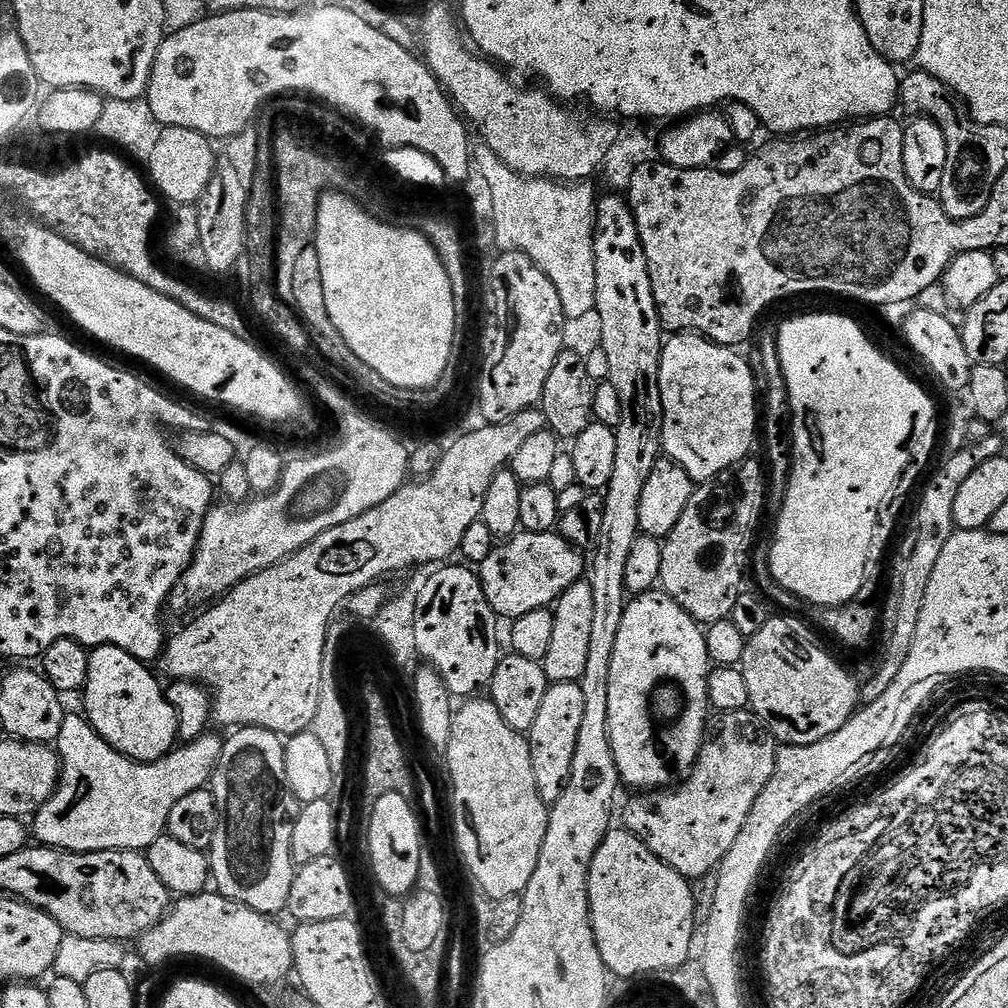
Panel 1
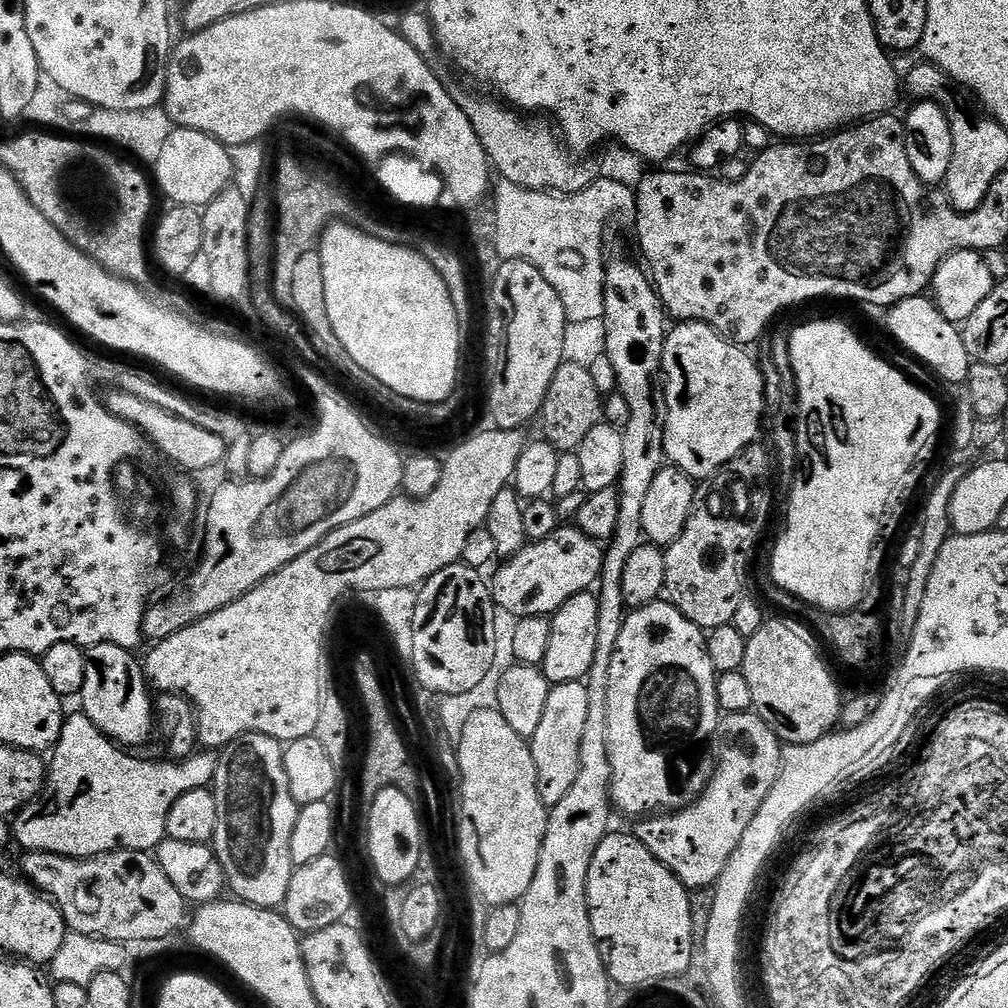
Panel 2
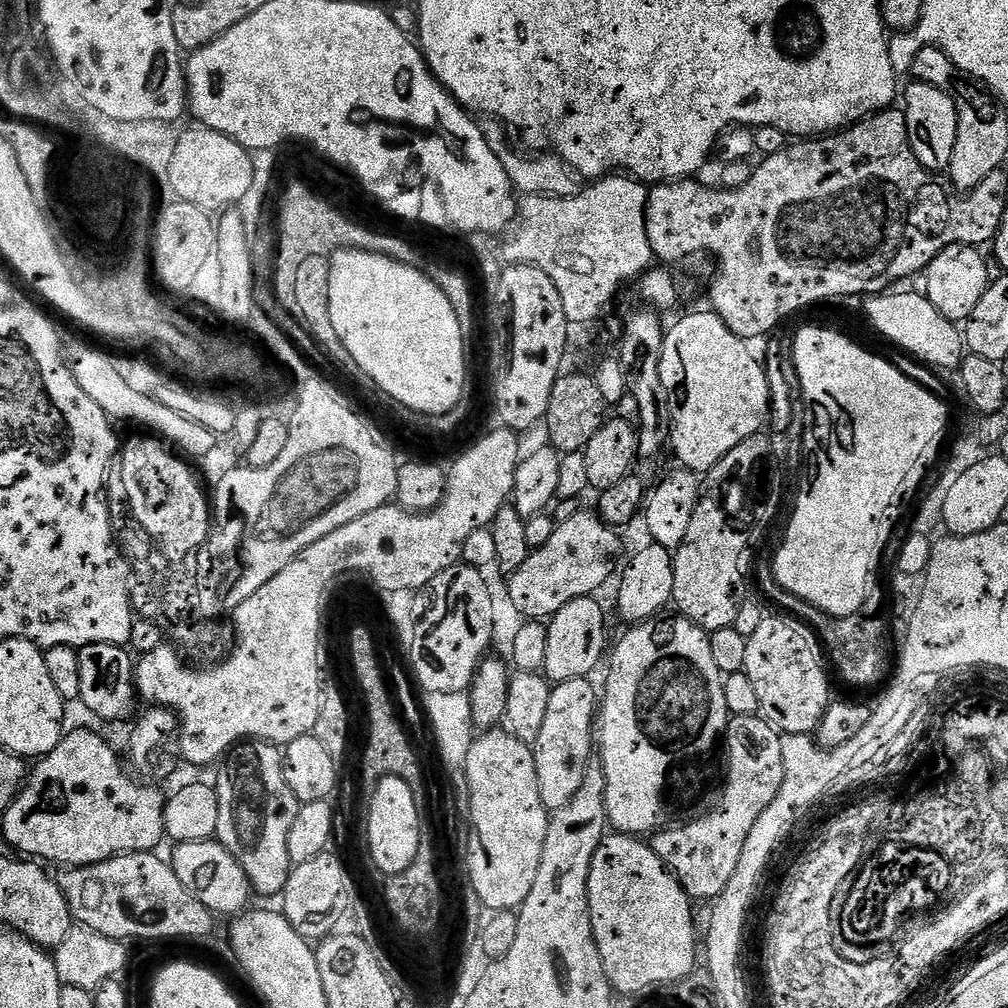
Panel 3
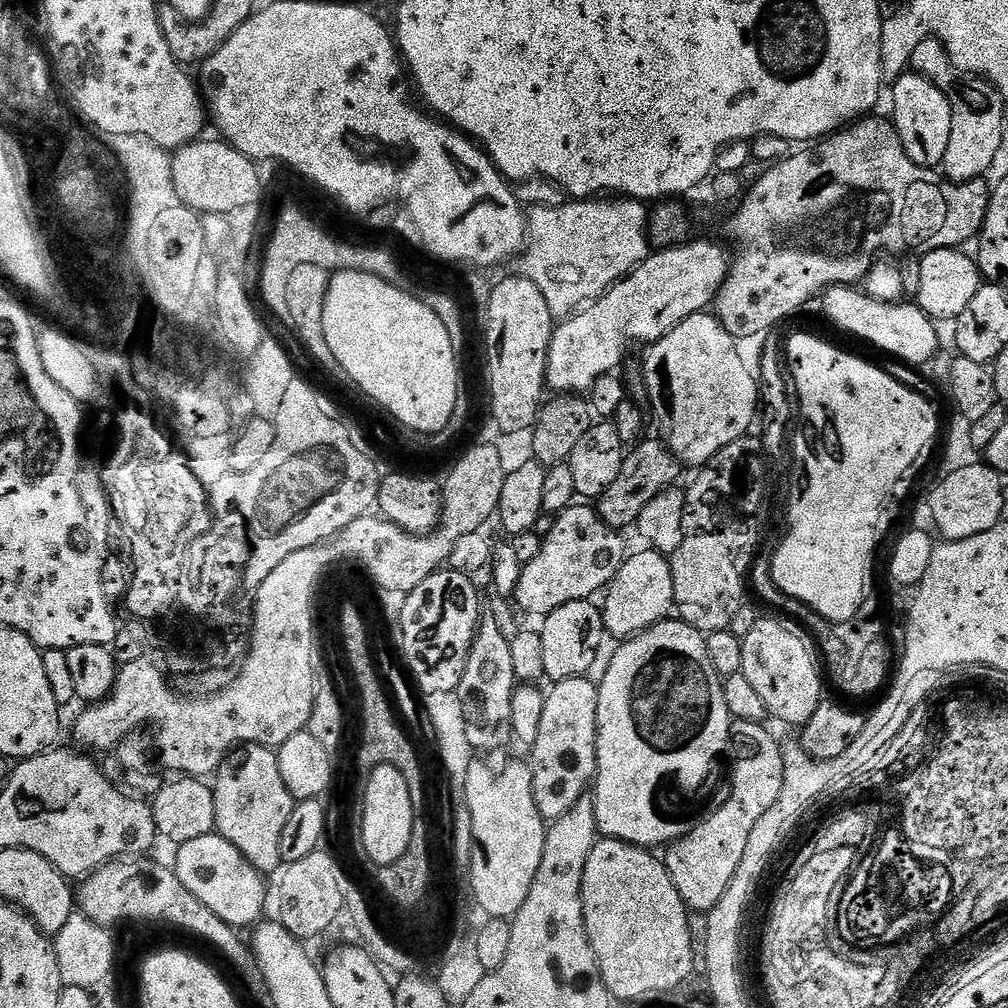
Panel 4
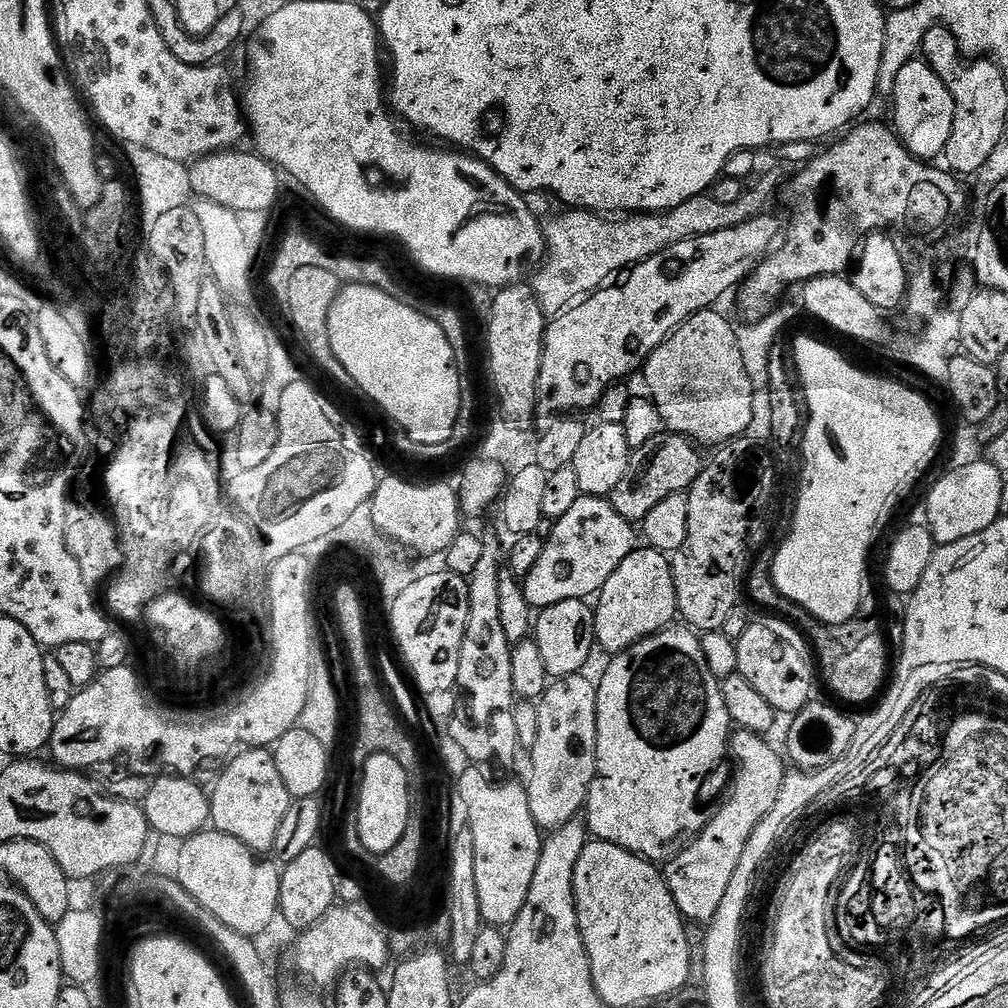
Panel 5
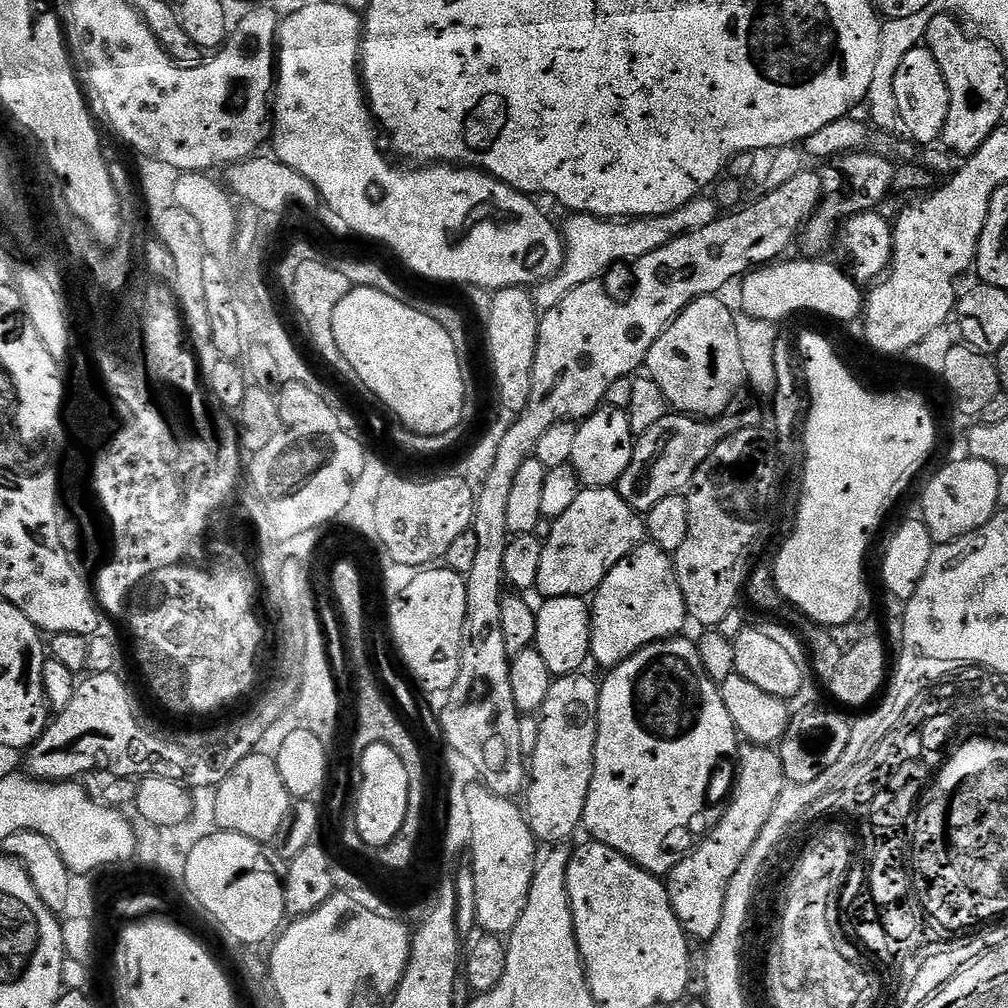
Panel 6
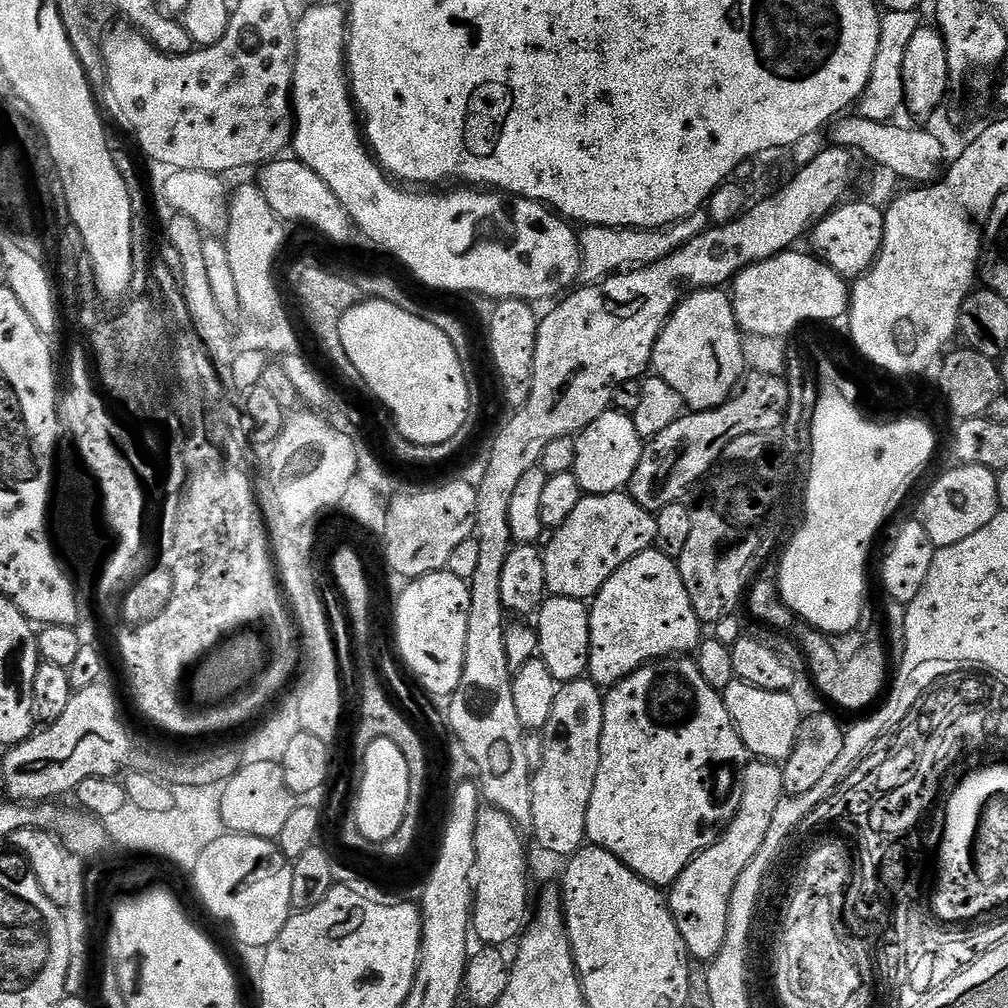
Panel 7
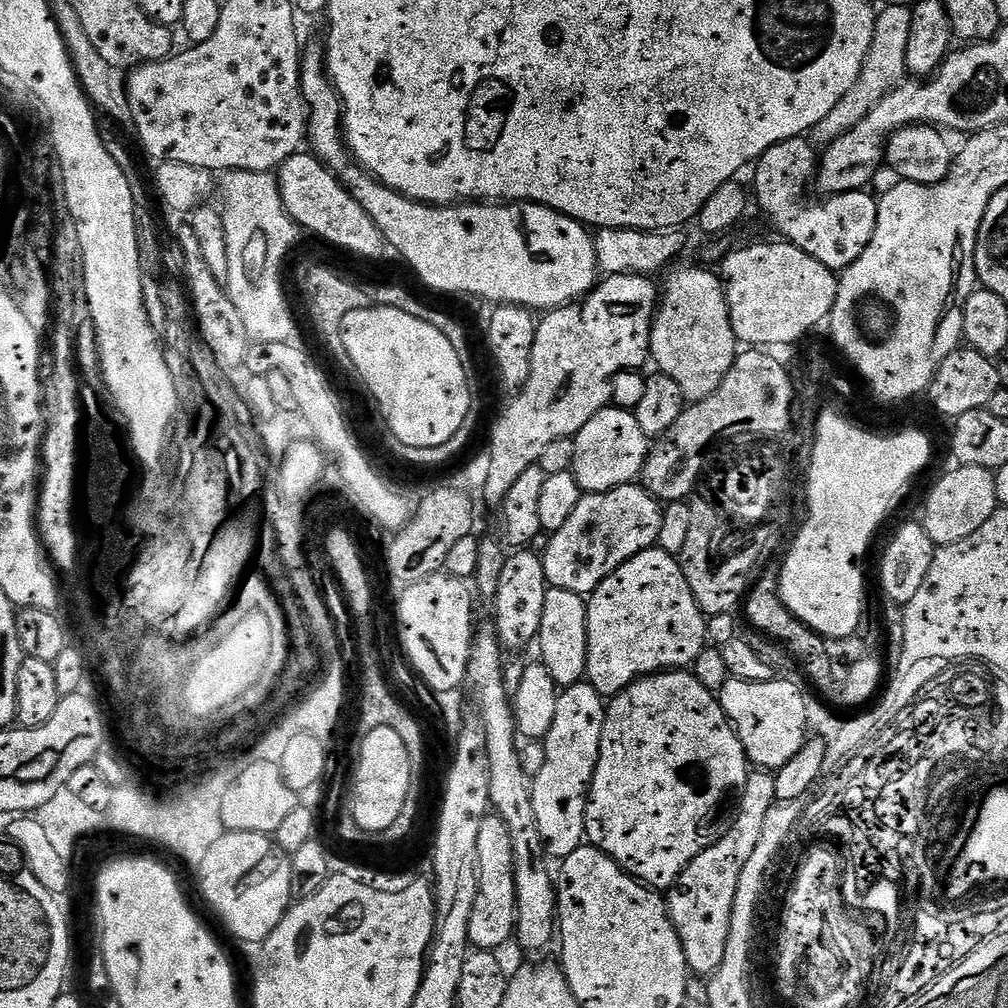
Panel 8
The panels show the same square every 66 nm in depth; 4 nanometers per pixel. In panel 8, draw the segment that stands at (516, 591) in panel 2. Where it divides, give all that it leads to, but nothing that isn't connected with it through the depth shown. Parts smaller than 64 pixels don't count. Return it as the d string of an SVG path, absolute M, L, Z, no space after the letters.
M639 483L623 484L609 492L589 492L581 495L574 514L561 526L557 532L548 536L548 544L542 549L542 559L549 588L570 590L585 598L591 596L599 586L618 566L625 564L634 554L642 554L656 544L658 530L662 530L662 514L664 509L661 501L651 496Z

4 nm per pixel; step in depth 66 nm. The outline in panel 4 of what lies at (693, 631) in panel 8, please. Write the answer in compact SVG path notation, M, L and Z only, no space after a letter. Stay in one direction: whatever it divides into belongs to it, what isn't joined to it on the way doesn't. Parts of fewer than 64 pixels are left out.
M643 550L627 557L621 564L612 583L606 589L602 615L604 630L609 637L631 638L652 628L669 615L674 608L674 582L672 565L663 552Z

